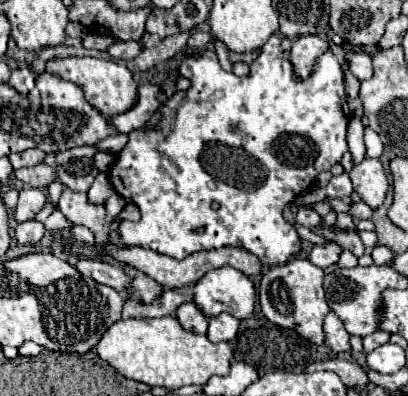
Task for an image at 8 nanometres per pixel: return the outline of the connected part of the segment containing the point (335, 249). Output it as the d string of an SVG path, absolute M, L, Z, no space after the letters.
M329 242L327 246L315 246L315 250L311 250L311 262L319 268L327 268L331 264L337 264L339 254L341 254L341 246L335 242Z

